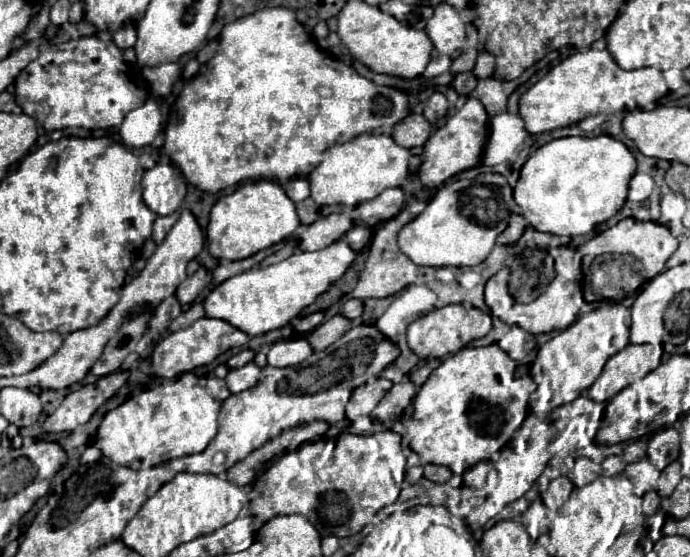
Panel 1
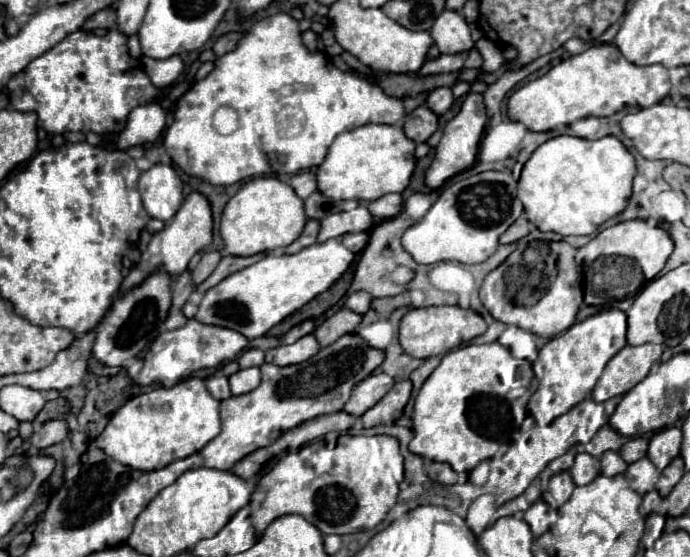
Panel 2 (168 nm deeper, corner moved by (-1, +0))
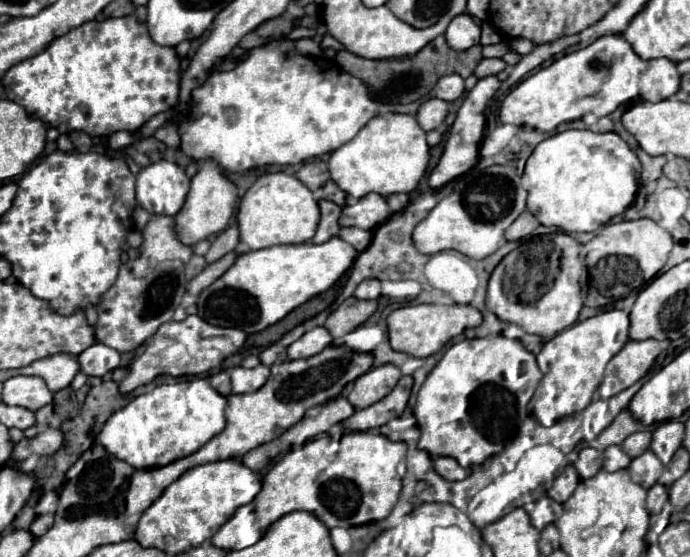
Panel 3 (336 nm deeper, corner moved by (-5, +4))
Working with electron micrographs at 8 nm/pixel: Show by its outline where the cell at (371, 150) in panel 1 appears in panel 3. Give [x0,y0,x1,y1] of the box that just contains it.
[329,114,429,198]

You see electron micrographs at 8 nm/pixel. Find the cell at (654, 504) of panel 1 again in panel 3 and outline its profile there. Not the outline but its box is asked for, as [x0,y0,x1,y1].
[647,484,669,514]

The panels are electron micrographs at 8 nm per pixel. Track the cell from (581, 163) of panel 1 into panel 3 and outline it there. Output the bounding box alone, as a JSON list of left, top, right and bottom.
[521,130,641,232]

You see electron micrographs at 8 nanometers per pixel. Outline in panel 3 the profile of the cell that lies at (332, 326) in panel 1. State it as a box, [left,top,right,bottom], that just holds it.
[325,298,377,338]

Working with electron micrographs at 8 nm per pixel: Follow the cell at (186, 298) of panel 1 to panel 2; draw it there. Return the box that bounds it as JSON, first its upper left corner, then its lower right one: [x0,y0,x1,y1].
[193,252,221,284]

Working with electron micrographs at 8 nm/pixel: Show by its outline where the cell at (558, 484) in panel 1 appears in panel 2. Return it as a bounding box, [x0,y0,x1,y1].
[543,472,575,508]

